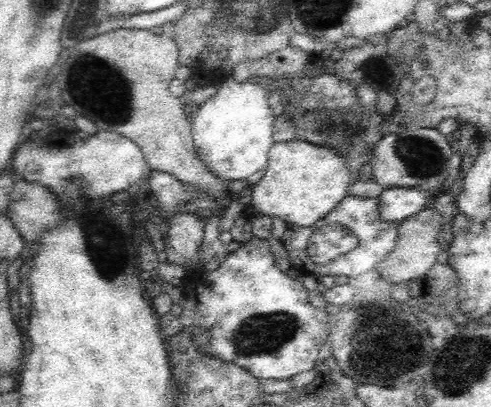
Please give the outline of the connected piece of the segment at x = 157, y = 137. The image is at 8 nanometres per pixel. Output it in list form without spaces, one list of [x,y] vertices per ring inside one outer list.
[[[117,29],[104,31],[88,42],[80,42],[76,48],[72,48],[70,58],[62,62],[58,84],[66,106],[74,108],[76,114],[92,120],[100,130],[114,130],[136,143],[152,171],[167,172],[180,182],[214,196],[218,190],[228,192],[225,180],[212,174],[198,158],[193,146],[190,120],[184,114],[184,106],[179,97],[175,97],[169,89],[179,66],[179,50],[171,37],[156,30]]]

